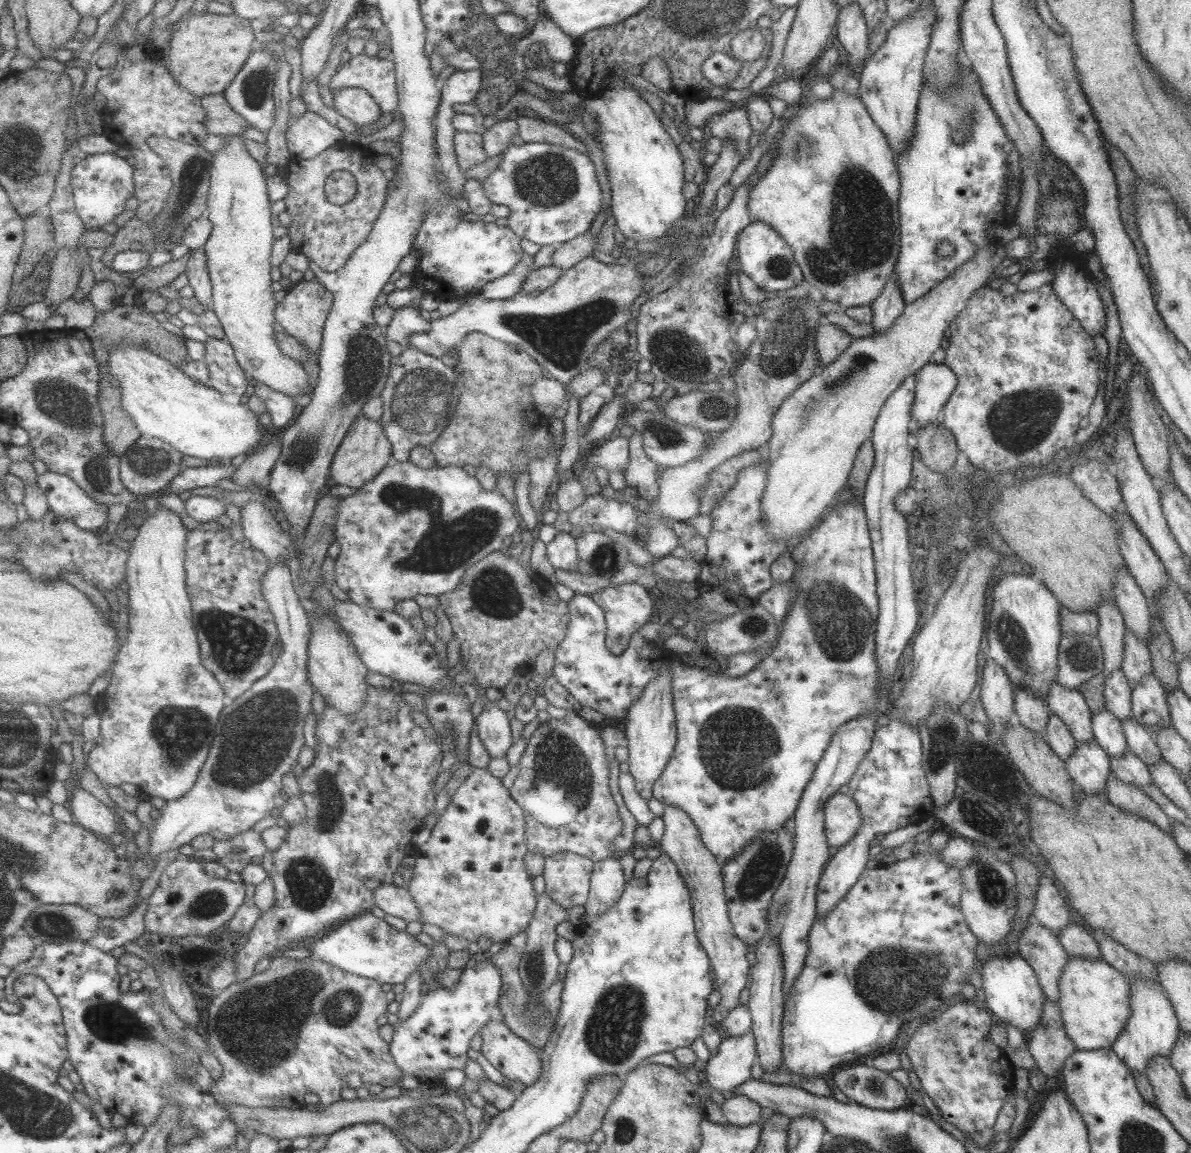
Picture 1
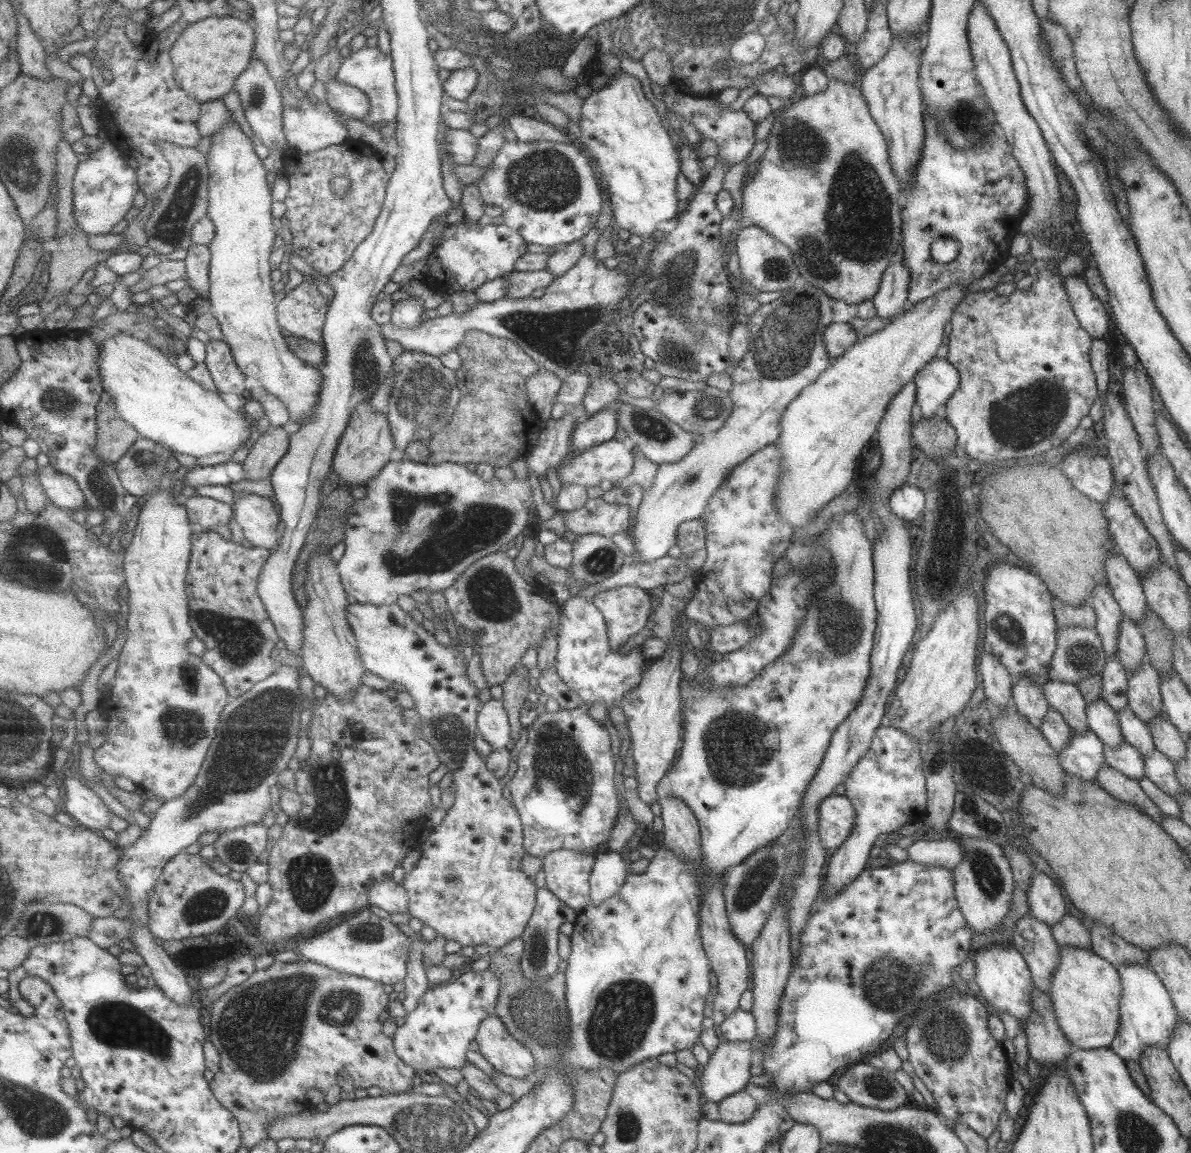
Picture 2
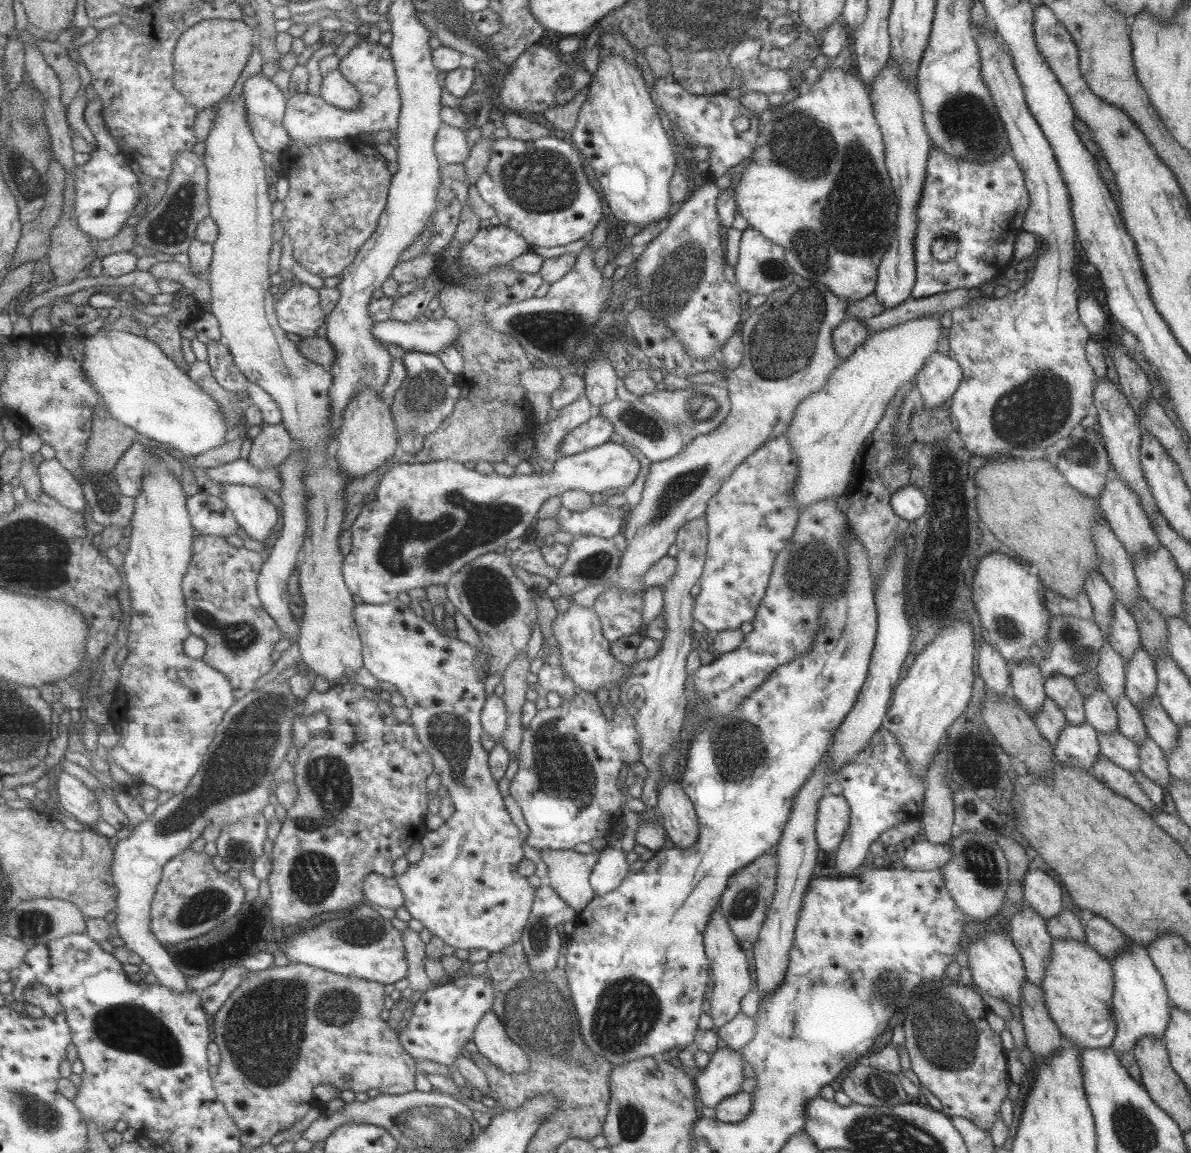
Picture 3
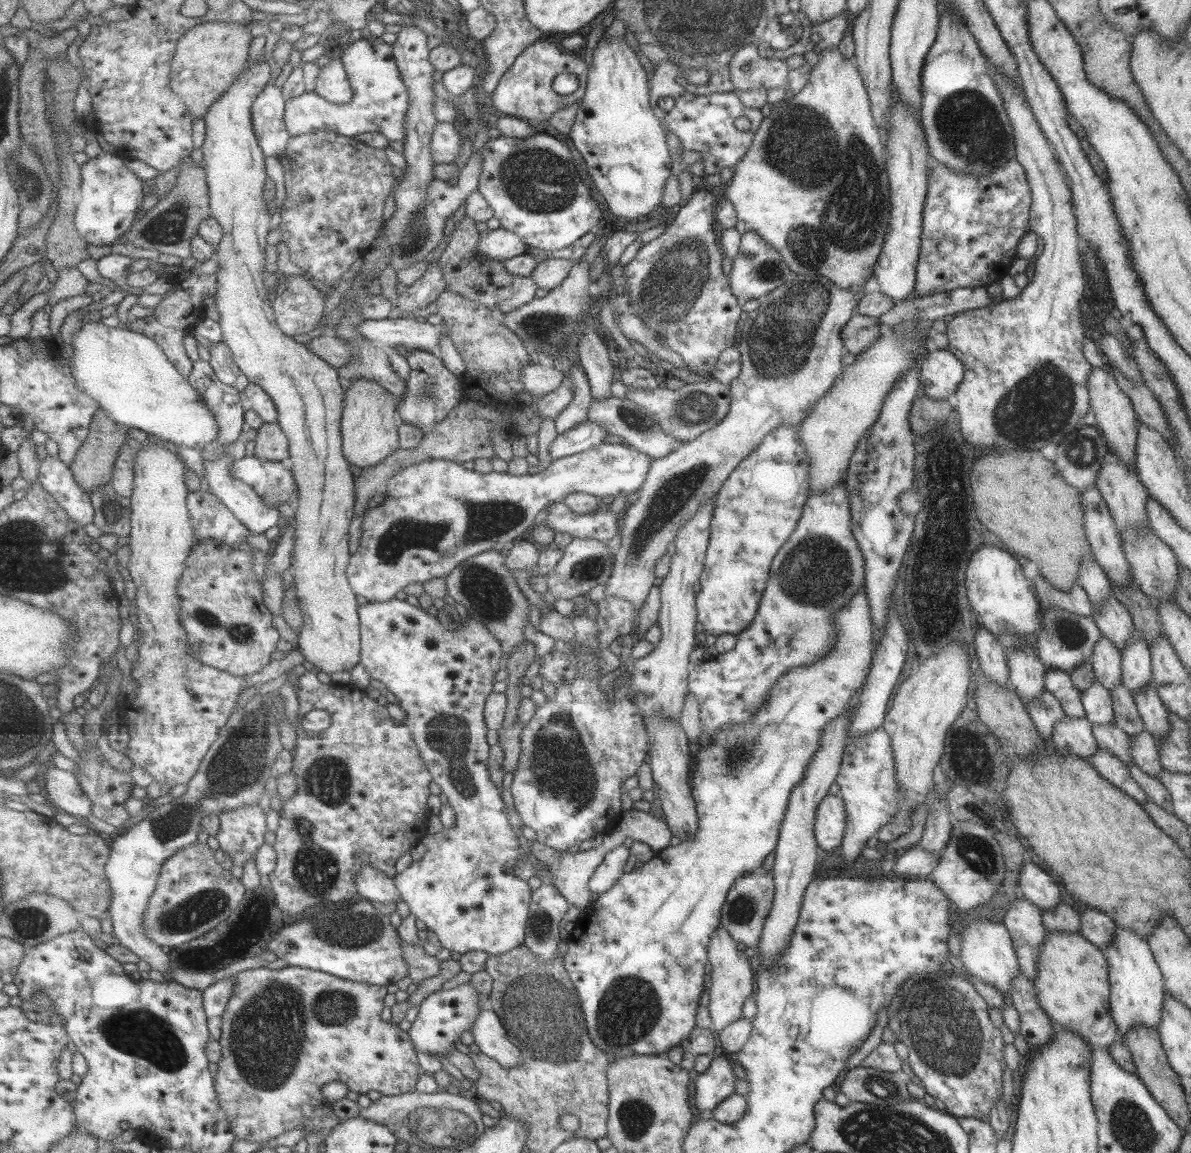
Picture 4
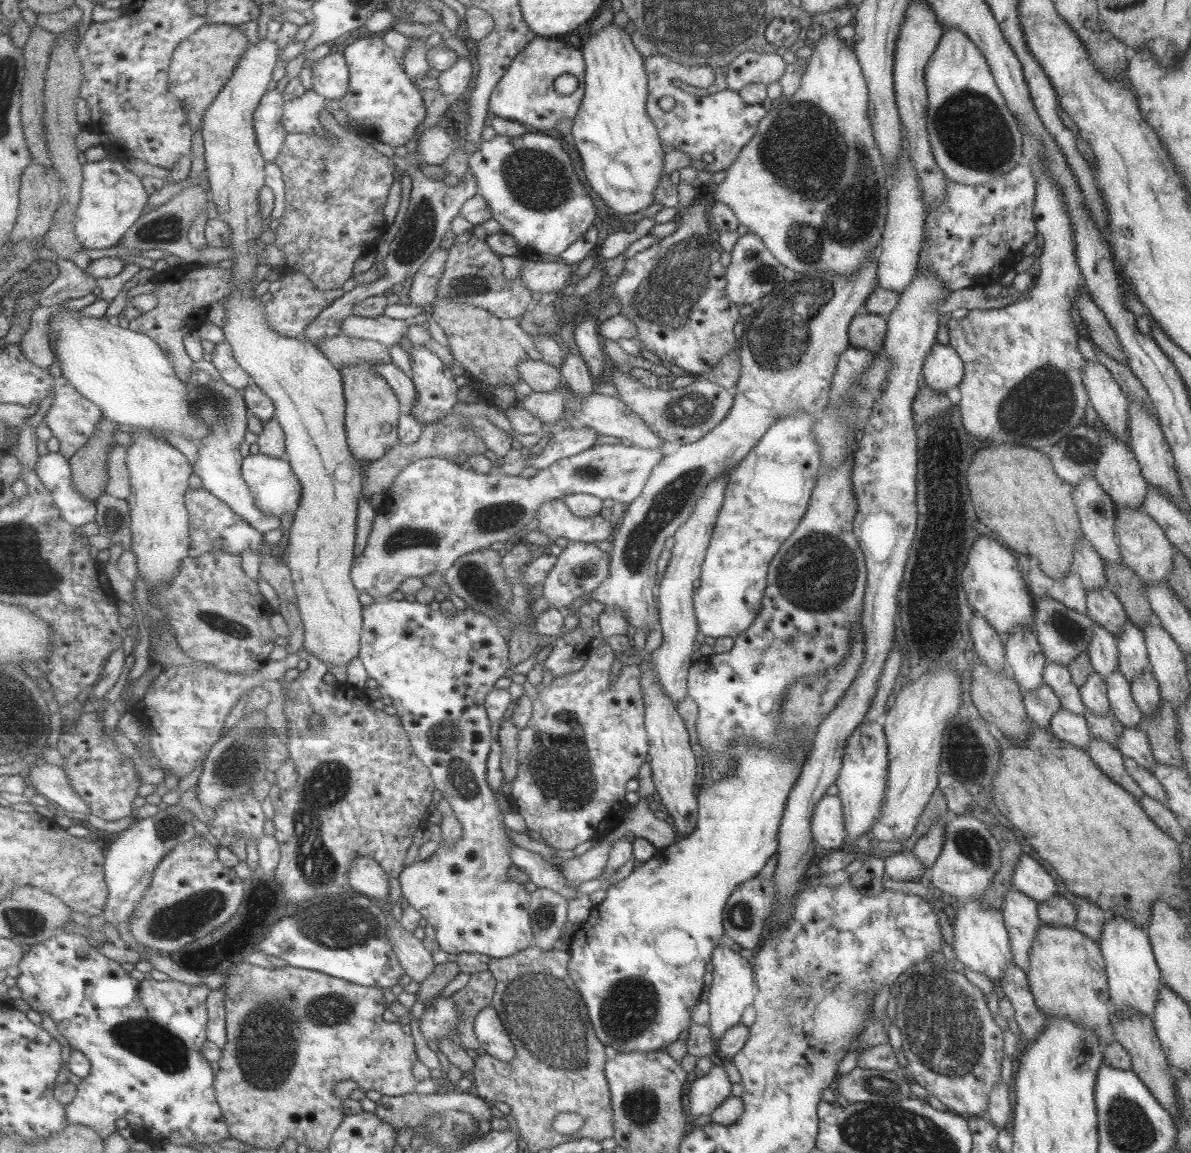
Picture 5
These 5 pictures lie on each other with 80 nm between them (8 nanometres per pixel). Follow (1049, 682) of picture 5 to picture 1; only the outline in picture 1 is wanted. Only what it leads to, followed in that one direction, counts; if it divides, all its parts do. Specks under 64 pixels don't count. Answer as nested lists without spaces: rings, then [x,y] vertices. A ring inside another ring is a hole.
[[[1052,684],[1048,690],[1046,704],[1051,712],[1061,719],[1076,744],[1091,743],[1094,740],[1091,732],[1092,712],[1077,689]]]

